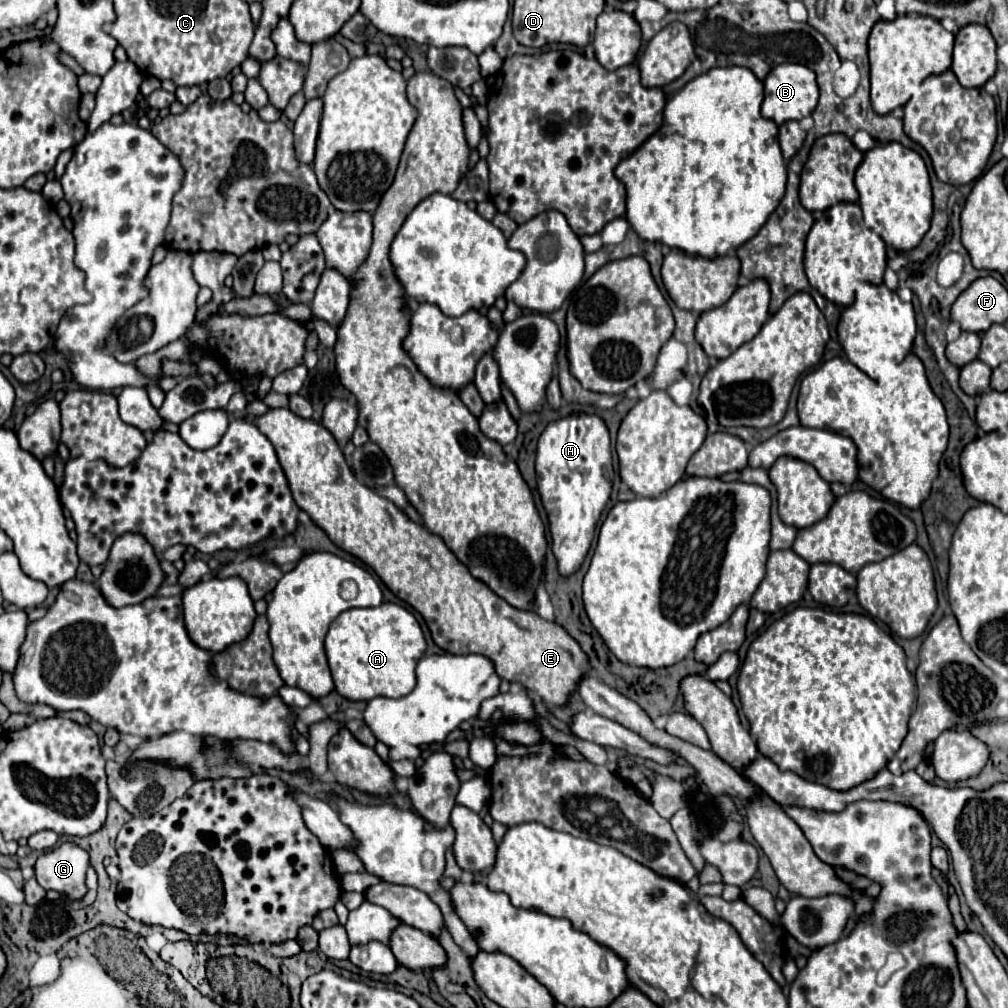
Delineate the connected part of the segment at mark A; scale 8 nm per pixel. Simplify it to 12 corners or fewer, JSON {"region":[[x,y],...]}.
{"region":[[383,602],[325,636],[335,690],[401,698],[425,654],[417,618]]}

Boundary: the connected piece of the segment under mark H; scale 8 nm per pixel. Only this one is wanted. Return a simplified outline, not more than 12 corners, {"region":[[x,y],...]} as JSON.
{"region":[[599,416],[549,424],[535,470],[561,576],[581,568],[611,496]]}

